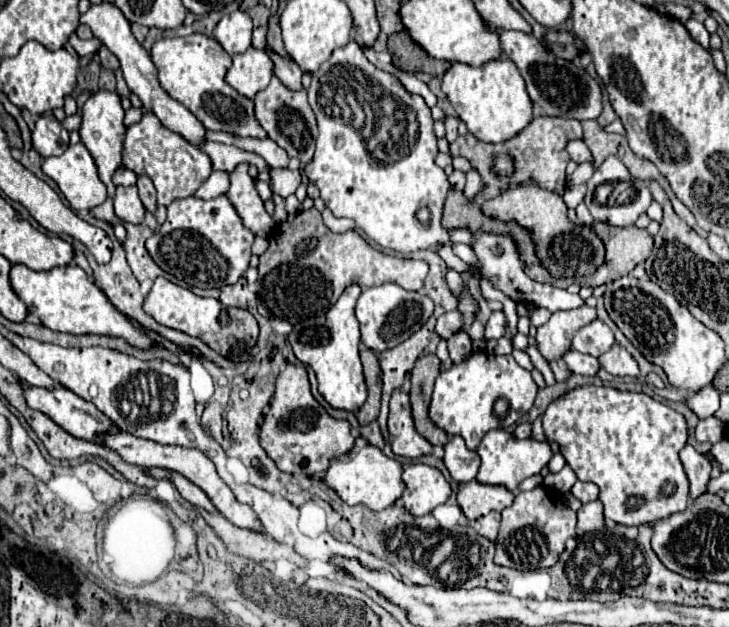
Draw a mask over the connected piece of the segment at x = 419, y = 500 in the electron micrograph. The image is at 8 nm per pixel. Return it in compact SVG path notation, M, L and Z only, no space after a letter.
M411 463L405 467L403 483L405 491L401 501L411 515L427 515L451 495L451 487L441 471L423 463Z

